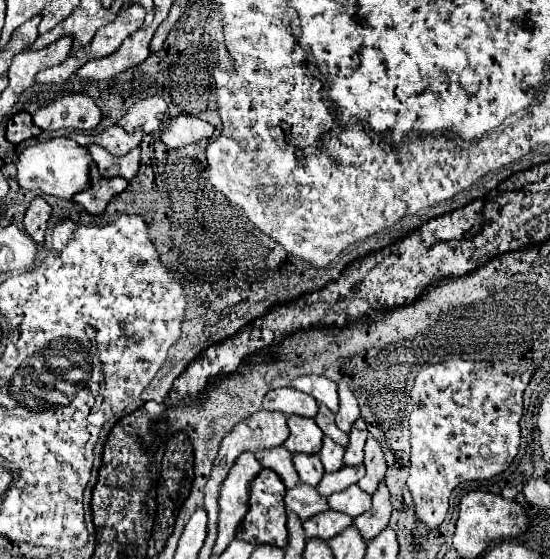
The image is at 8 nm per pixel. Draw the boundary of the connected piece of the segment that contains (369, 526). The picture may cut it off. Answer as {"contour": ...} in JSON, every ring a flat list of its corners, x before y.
{"contour":[[385,482,379,484,375,496,373,496,373,508,361,516,357,516,353,520,353,526,359,530,361,538,365,542,369,542,371,538,375,538,379,532,383,532,383,528,387,528,389,524,389,516,391,516,391,502,389,502,389,490,385,486]]}

